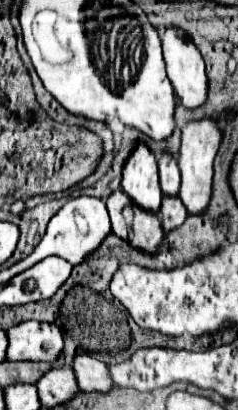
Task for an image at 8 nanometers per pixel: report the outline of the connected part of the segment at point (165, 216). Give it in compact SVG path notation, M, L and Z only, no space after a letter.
M163 198L163 204L161 204L161 210L159 210L159 218L161 218L161 224L163 224L163 230L175 230L179 228L185 218L187 218L187 208L183 206L183 202L179 198Z

